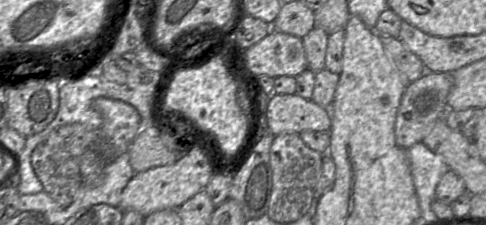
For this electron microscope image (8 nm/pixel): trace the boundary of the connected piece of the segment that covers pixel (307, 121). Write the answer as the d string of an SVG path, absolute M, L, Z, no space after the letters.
M296 93L271 94L266 118L268 131L274 135L304 130L329 132L331 127L329 108Z

